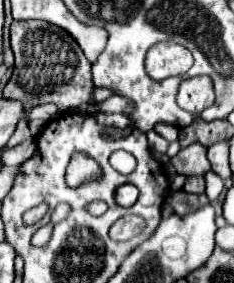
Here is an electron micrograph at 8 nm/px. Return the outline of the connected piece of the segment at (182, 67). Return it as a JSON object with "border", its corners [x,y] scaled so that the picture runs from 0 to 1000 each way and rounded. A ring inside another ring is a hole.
{"border":[[[705,145],[671,152],[628,187],[628,258],[662,279],[791,265],[825,230],[825,194],[782,159]]]}

